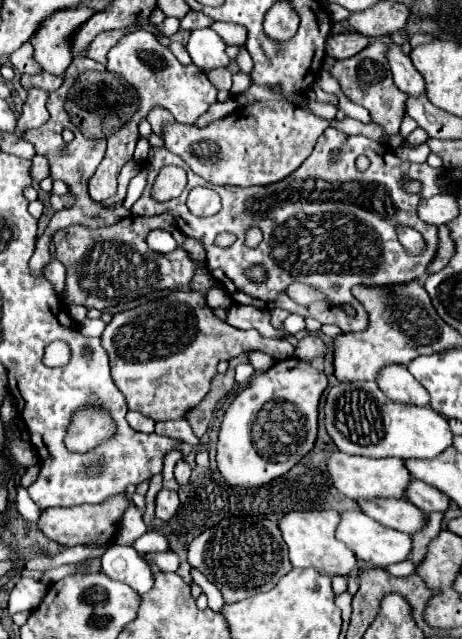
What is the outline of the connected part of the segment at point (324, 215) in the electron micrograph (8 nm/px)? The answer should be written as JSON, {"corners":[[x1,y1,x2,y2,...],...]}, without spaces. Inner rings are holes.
{"corners":[[335,128,325,130,315,148,313,148,313,156,309,156,301,168,297,168,297,172,293,172,293,176,287,176,285,180,279,180,277,184,269,184,269,186,249,186,249,188,233,188,233,186,217,186,217,184,207,184,207,180,201,180,201,176,197,176,195,172,191,172,191,168,187,170,187,186,183,190,183,194,177,200,169,200,169,202,155,202,151,200,149,192,153,186,153,178,157,176,159,168,173,164,173,166,185,166,185,162,175,156,173,152,161,148,161,146,151,146,149,154,145,158,145,168,149,170,147,174,147,186,141,194,141,198,133,204,131,214,133,216,155,216,155,214,171,214,175,218,175,222,179,224,179,230,187,236,187,238,195,238,199,242,203,242,203,248,207,252,207,270,213,274,215,280,219,280,223,284,223,288,227,290,227,294,237,302,237,304,249,304,255,308,261,306,269,306,269,310,273,308,285,308,289,312,301,314,301,316,311,316,315,320,319,320,321,324,335,324,339,326,343,332,359,332,367,328,367,312,361,308,361,304,351,296,351,286,353,284,371,284,371,286,381,286,381,284,399,284,399,282,409,282,415,278,421,278,425,272,425,266,433,260,435,250,437,250,437,226,425,224,419,220,417,216,417,204,423,198,431,198,435,194,439,194,439,186,437,180,441,178,441,168,431,168,429,164,407,164,403,160,399,160,393,150,381,142,373,142,365,136,347,136],[365,154,371,160,371,166,365,172,359,172,355,166,355,158],[405,180,415,180,421,184,419,194,409,194,403,188],[195,186,205,186,205,188,213,188,219,196,221,196,221,210,209,218,199,218,193,216,187,206,185,206,185,198,189,194,191,188],[395,224,405,224,415,228,417,232,421,232,423,240,425,240,425,248,419,256,413,256,409,252,405,252,405,248,401,246,401,242,397,240,395,234],[249,228,261,228,263,232,263,240,257,248,247,248,245,246,245,234],[219,232,233,232,237,236,237,244,233,244,231,248,223,250,217,248,213,244,215,236],[253,266,261,266,265,268,265,282,253,282,247,276,247,270],[291,282,305,282,311,284,315,288,321,288,329,302,339,304,339,308,327,308,327,304,311,304,311,306,297,306,291,298,287,298,285,288],[341,304,351,306,357,314,349,316]]}

